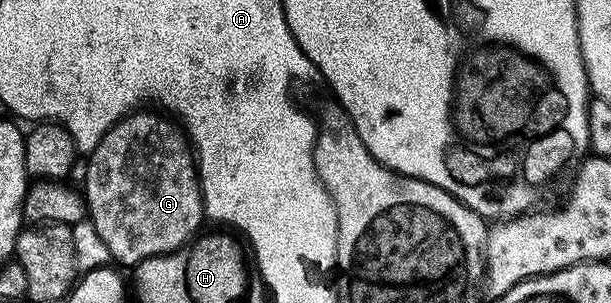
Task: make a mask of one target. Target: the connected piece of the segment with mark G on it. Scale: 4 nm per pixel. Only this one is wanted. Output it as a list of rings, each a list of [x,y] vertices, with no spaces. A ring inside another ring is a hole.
[[[151,109],[132,111],[103,134],[86,159],[87,176],[83,179],[82,187],[86,214],[97,229],[101,241],[105,241],[105,249],[109,249],[116,264],[134,265],[149,257],[168,255],[188,242],[200,230],[198,227],[205,223],[203,194],[199,188],[194,154],[184,132],[166,114]]]

